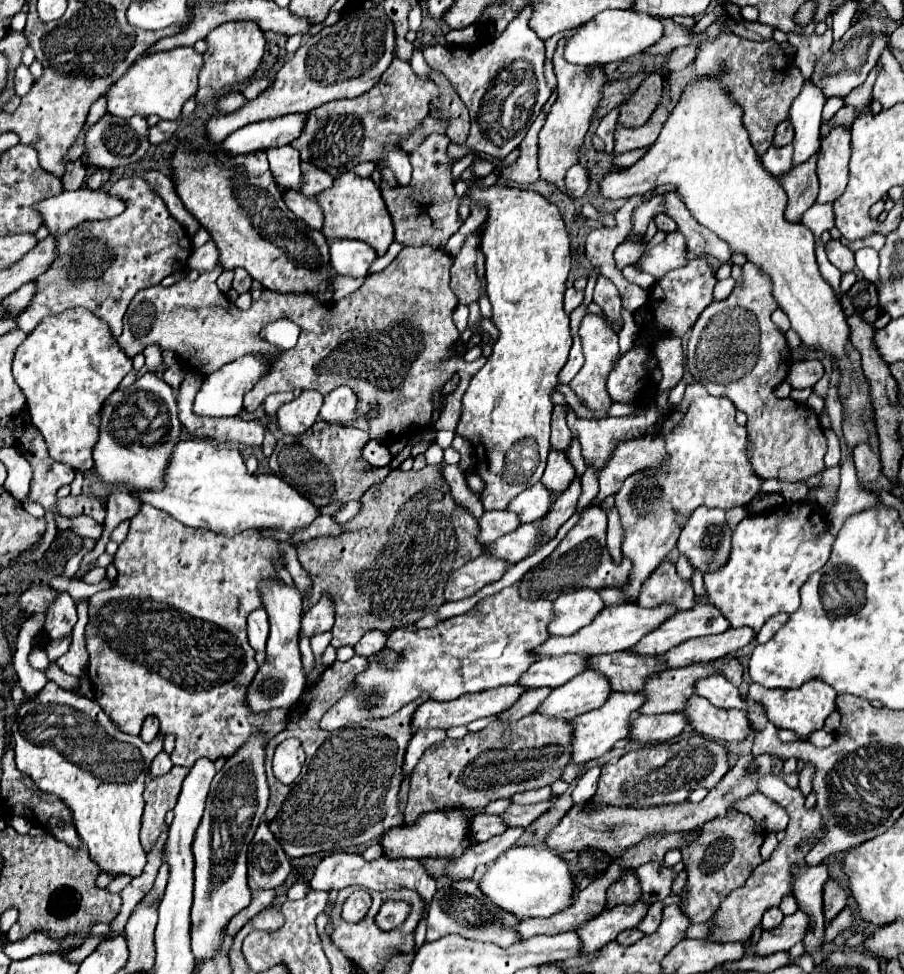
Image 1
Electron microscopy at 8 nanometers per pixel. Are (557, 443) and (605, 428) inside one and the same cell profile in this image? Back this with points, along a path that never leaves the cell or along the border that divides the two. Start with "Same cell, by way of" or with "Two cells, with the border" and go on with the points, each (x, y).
Two cells, with the border (569, 408), (567, 412), (566, 421), (568, 422), (568, 427), (570, 428), (570, 431), (572, 432), (573, 436)

